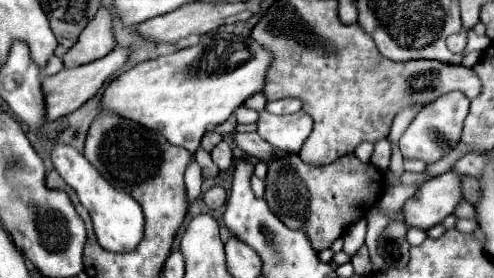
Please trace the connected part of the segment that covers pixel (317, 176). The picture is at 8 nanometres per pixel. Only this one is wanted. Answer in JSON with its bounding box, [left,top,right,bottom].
[264,153,384,251]

